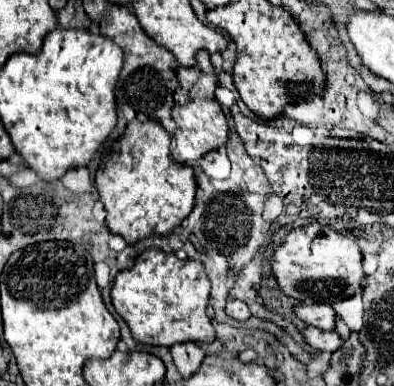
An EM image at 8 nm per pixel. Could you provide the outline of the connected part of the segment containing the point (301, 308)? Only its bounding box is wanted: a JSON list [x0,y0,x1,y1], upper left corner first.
[294,303,334,331]

